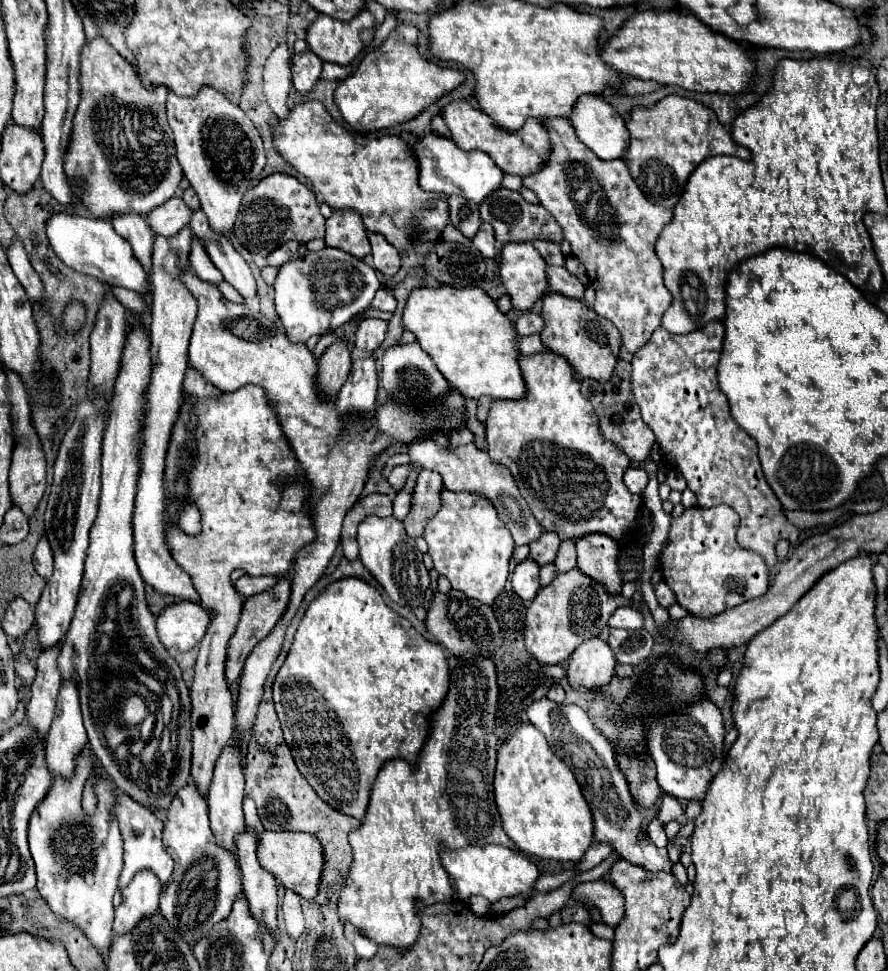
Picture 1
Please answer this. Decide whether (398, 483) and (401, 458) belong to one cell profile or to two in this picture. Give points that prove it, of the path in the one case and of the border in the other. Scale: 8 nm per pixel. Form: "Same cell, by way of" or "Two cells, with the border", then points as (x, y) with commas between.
Two cells, with the border (388, 478), (388, 476), (390, 476), (392, 470), (394, 470), (396, 466), (413, 465)

